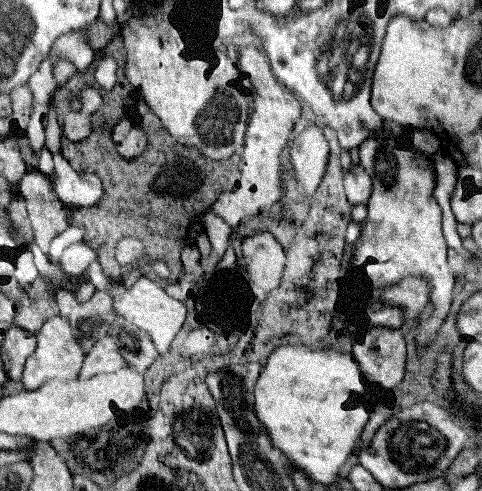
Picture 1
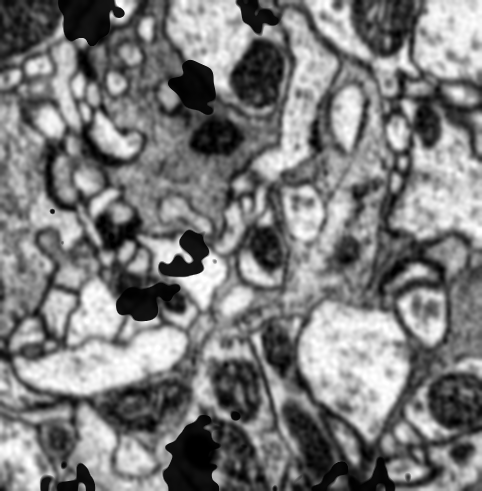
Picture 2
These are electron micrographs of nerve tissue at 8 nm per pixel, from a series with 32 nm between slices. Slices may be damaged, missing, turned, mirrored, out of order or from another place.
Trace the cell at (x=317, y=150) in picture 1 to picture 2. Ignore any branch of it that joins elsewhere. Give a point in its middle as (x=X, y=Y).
(x=346, y=112)

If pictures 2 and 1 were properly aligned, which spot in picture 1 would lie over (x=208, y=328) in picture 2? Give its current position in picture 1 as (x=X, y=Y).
(x=165, y=372)

